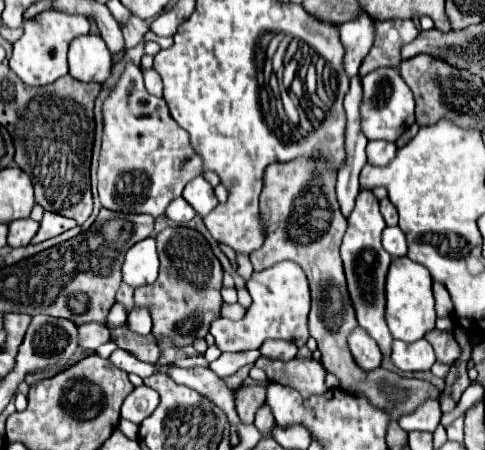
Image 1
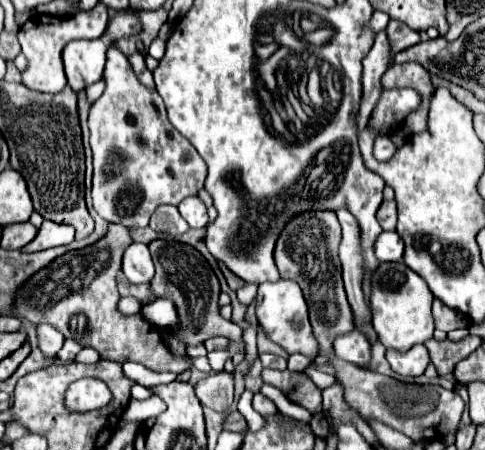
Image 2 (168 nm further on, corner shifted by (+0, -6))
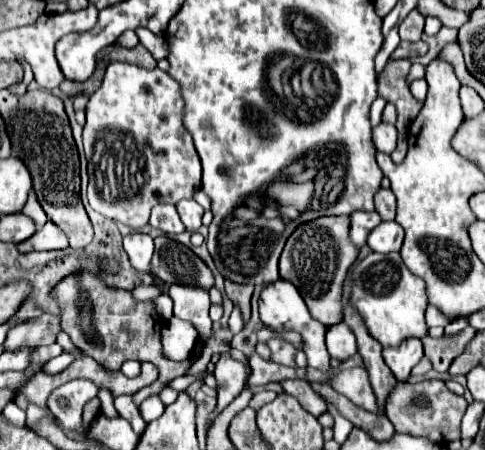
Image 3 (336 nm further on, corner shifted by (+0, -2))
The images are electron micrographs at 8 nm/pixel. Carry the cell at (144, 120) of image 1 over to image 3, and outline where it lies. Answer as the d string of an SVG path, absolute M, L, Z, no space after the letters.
M112 61L108 67L106 67L106 73L104 73L104 79L102 79L102 85L98 91L92 93L88 105L86 105L86 125L84 125L84 151L86 151L86 159L88 159L88 175L90 175L90 183L88 183L88 203L94 211L102 213L104 217L110 217L114 221L120 221L132 229L142 229L146 223L148 223L148 217L150 217L150 209L158 203L178 203L180 199L192 199L192 195L200 189L200 179L202 179L202 167L200 167L200 159L198 159L198 153L194 149L194 143L192 143L192 137L188 135L188 131L184 129L182 125L182 99L180 99L180 87L178 83L162 69L142 69L142 67L136 67L136 65L130 65L130 63L124 63L124 61Z

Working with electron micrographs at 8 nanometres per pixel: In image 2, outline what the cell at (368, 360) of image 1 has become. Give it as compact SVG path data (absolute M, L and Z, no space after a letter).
M348 331L334 339L334 353L352 365L366 367L370 361L370 343L360 331Z

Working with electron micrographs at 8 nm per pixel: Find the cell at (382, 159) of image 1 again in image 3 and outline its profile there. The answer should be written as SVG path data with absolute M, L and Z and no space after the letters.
M380 123L372 131L372 139L374 139L374 145L376 145L378 151L390 155L396 149L396 127Z

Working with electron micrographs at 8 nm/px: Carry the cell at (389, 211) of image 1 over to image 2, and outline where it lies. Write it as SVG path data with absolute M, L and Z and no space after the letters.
M382 201L378 209L378 221L384 231L396 229L396 201Z

